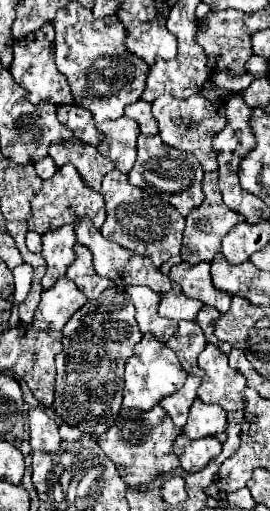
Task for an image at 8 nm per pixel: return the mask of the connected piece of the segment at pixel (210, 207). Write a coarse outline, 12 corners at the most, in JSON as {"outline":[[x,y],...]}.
{"outline":[[204,173],[204,203],[186,217],[182,261],[210,263],[244,221],[228,209],[218,173]]}

